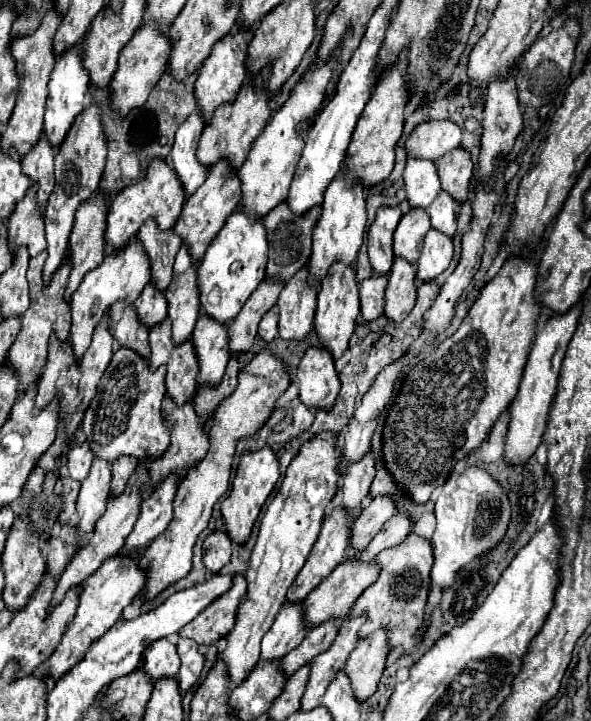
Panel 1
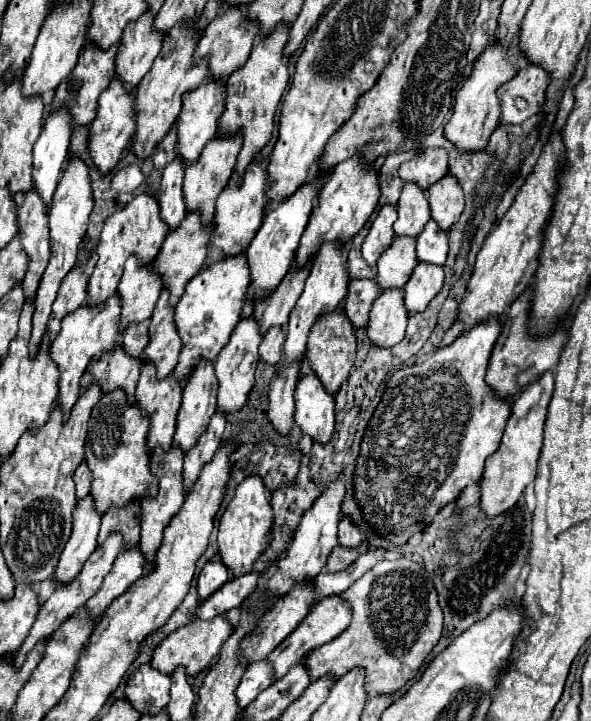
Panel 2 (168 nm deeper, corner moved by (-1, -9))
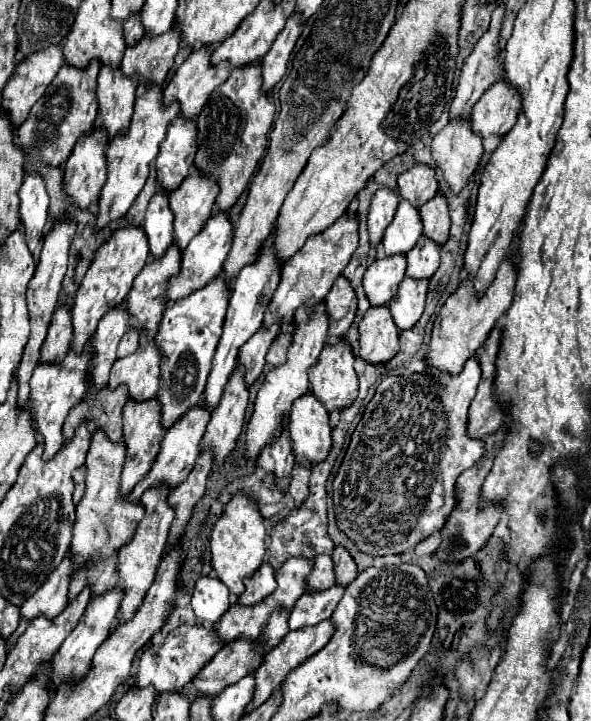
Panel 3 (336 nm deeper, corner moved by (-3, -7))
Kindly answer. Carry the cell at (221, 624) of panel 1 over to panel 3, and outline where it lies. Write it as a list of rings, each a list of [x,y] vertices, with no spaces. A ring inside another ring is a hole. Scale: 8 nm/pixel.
[[[181,625],[173,629],[165,643],[161,647],[151,645],[149,649],[143,651],[141,661],[139,661],[139,671],[137,671],[137,685],[153,685],[157,693],[165,691],[181,691],[221,649],[221,637],[217,637],[215,627],[203,627],[203,625]]]

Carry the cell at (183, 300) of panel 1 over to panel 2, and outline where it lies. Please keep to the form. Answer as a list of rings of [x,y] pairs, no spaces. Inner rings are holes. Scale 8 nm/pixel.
[[[161,291],[155,311],[151,315],[151,339],[143,349],[143,355],[139,355],[141,363],[155,363],[157,379],[165,379],[173,371],[181,351],[181,339],[173,321],[173,307],[167,305],[167,299],[167,291]]]

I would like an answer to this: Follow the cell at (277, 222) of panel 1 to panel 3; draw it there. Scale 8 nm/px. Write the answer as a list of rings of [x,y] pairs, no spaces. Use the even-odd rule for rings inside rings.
[[[273,323],[269,327],[261,327],[243,347],[239,353],[239,363],[247,369],[245,373],[245,383],[253,385],[253,381],[261,375],[263,365],[265,365],[265,353],[273,341],[273,337],[277,337],[277,333],[281,331],[279,323]]]

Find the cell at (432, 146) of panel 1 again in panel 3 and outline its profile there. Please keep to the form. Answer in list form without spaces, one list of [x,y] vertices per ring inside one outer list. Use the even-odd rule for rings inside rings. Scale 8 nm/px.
[[[417,163],[397,179],[401,197],[411,201],[413,205],[421,207],[425,201],[435,197],[439,183],[437,183],[437,171],[429,167],[427,163]]]

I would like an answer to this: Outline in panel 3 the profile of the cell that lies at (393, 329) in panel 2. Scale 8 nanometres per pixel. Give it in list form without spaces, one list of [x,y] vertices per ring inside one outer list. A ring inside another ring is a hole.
[[[387,305],[369,307],[359,323],[359,355],[367,363],[387,363],[399,351],[399,327]]]

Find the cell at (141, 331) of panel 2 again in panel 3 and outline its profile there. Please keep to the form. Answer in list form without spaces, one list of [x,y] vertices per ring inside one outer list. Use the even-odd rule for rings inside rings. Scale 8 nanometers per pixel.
[[[131,329],[131,331],[127,331],[125,337],[121,339],[121,345],[119,345],[119,349],[117,349],[117,355],[119,355],[119,357],[127,357],[129,353],[133,353],[133,349],[137,349],[137,345],[139,345],[139,335],[137,335],[135,329]]]

